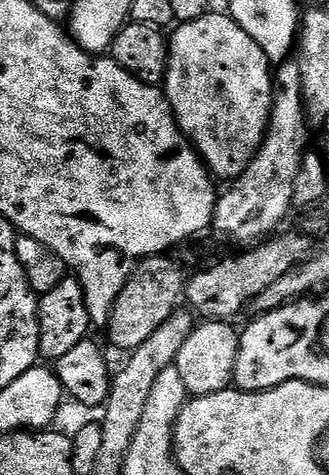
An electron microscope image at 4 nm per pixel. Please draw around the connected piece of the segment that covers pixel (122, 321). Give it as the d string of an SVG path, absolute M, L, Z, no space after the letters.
M167 255L143 257L135 265L136 268L127 273L122 294L112 307L112 313L106 325L108 340L116 348L131 350L142 346L166 318L170 318L181 307L182 297L186 292L186 276Z

